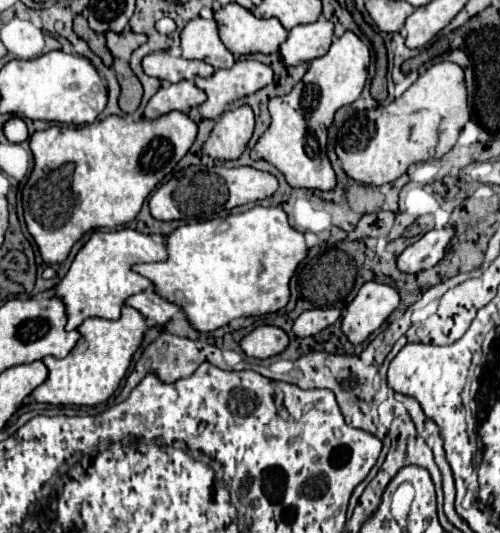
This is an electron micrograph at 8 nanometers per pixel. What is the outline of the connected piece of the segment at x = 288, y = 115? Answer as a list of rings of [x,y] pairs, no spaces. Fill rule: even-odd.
[[[345,32],[341,38],[337,38],[325,56],[315,58],[309,64],[307,74],[301,78],[301,82],[289,94],[269,100],[271,124],[263,132],[263,136],[257,140],[255,148],[251,150],[251,158],[253,160],[263,158],[269,164],[273,164],[279,172],[283,172],[287,184],[293,188],[309,188],[309,190],[323,190],[323,192],[333,190],[337,186],[337,180],[335,180],[331,162],[327,158],[327,128],[331,126],[333,116],[339,108],[355,102],[361,96],[361,90],[367,80],[369,60],[371,60],[371,54],[369,54],[367,44],[363,44],[353,32]]]

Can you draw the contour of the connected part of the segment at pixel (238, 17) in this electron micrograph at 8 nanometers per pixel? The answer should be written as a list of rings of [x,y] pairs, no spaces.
[[[227,4],[215,12],[219,38],[231,54],[273,54],[287,40],[287,30],[277,18],[255,18],[239,4]]]

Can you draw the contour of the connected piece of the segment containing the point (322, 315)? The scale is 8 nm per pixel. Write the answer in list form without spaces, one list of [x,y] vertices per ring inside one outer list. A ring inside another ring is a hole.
[[[315,308],[315,310],[307,310],[303,312],[295,324],[293,324],[293,334],[297,338],[307,338],[307,336],[315,336],[321,330],[325,330],[327,326],[331,326],[337,318],[339,318],[339,310],[337,308]]]

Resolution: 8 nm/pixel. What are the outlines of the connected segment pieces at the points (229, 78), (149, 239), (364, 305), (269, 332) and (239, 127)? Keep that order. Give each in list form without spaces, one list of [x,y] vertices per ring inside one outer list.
[[[237,60],[233,68],[217,70],[209,78],[197,76],[195,78],[195,86],[201,88],[207,94],[207,100],[199,106],[199,112],[201,112],[201,116],[205,120],[217,120],[231,102],[235,102],[235,100],[239,100],[243,96],[249,96],[249,94],[253,94],[253,92],[269,86],[271,82],[273,82],[273,70],[269,66],[257,62],[257,60]]]
[[[131,228],[93,232],[87,244],[75,256],[67,276],[55,286],[57,296],[65,302],[67,308],[67,330],[79,328],[79,324],[91,316],[117,320],[129,296],[153,288],[151,280],[133,272],[133,264],[163,260],[167,260],[166,235],[143,234]]]
[[[365,282],[355,300],[347,306],[341,330],[351,344],[363,344],[397,306],[399,294],[395,288],[379,282]]]
[[[259,326],[241,340],[241,348],[251,358],[271,358],[281,354],[289,344],[289,336],[275,326]]]
[[[241,106],[225,112],[209,134],[203,152],[215,160],[237,160],[253,134],[253,110]]]

